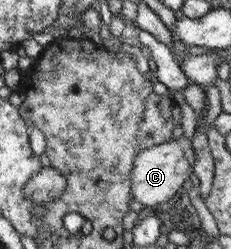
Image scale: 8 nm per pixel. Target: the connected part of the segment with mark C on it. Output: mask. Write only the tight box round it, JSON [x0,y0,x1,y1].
[129,136,196,207]

